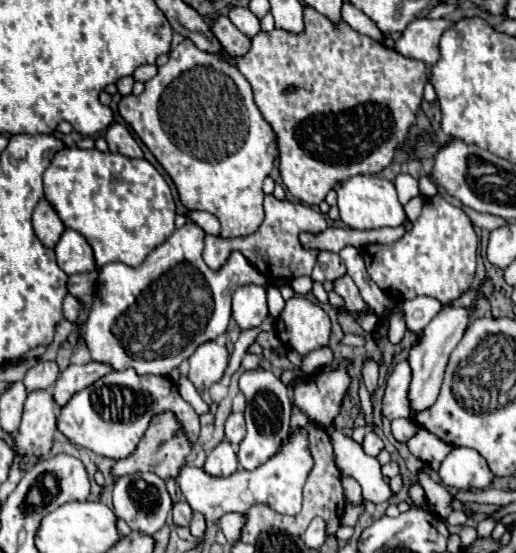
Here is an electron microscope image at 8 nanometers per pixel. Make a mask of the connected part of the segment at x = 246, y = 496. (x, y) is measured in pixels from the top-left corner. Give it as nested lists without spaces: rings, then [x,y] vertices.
[[[294,432],[288,444],[280,448],[276,456],[272,456],[266,464],[260,468],[248,472],[248,470],[236,470],[228,478],[216,478],[206,474],[202,468],[184,464],[180,472],[176,474],[174,482],[182,490],[186,502],[194,512],[200,512],[206,516],[206,522],[218,522],[222,514],[226,512],[246,512],[254,504],[268,504],[272,510],[280,514],[294,516],[302,510],[302,488],[308,478],[308,472],[312,470],[312,456],[308,450],[306,432]]]

